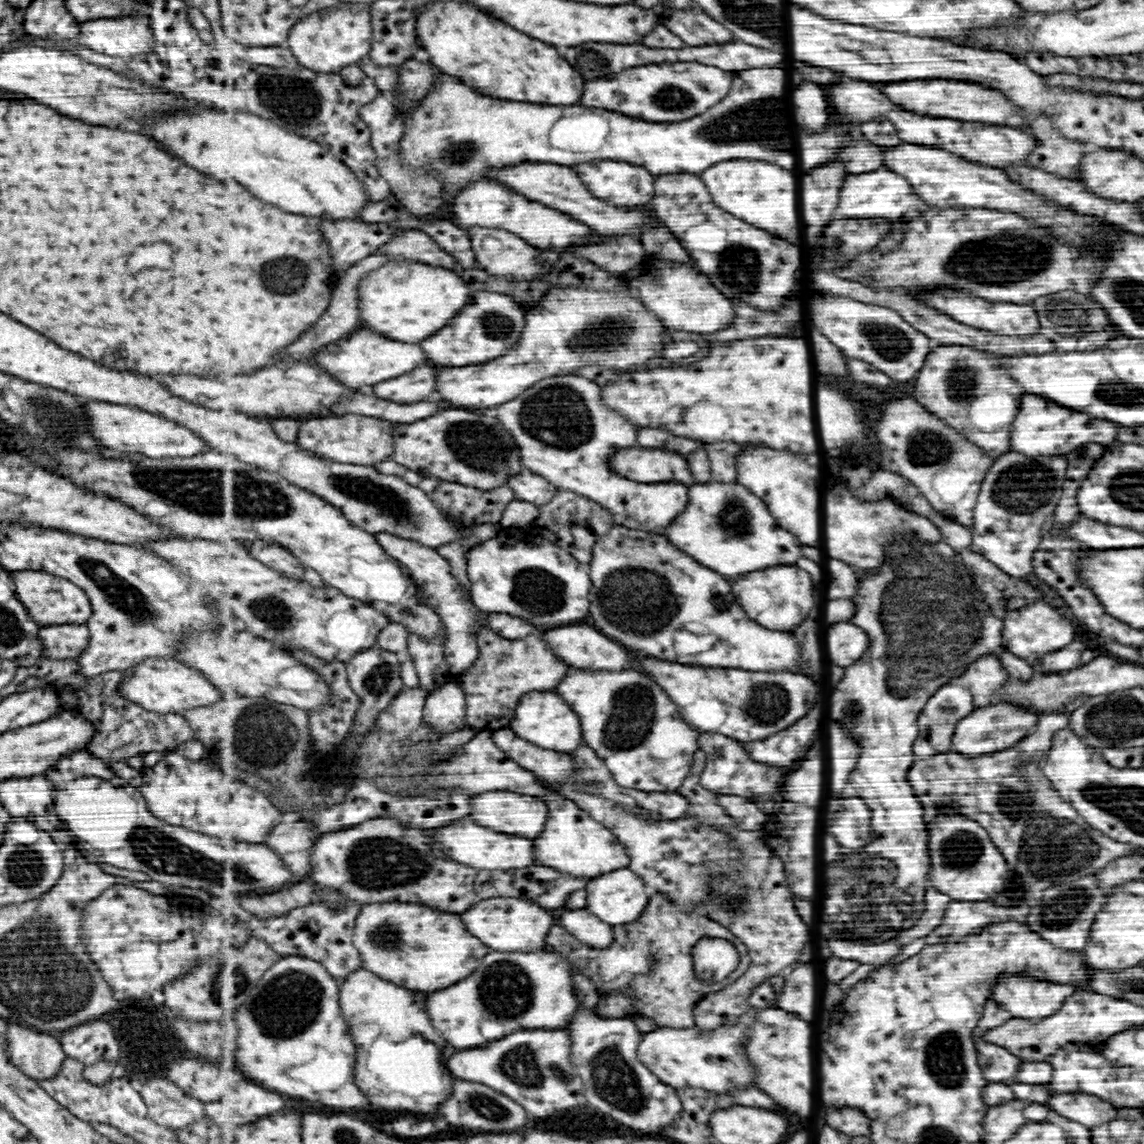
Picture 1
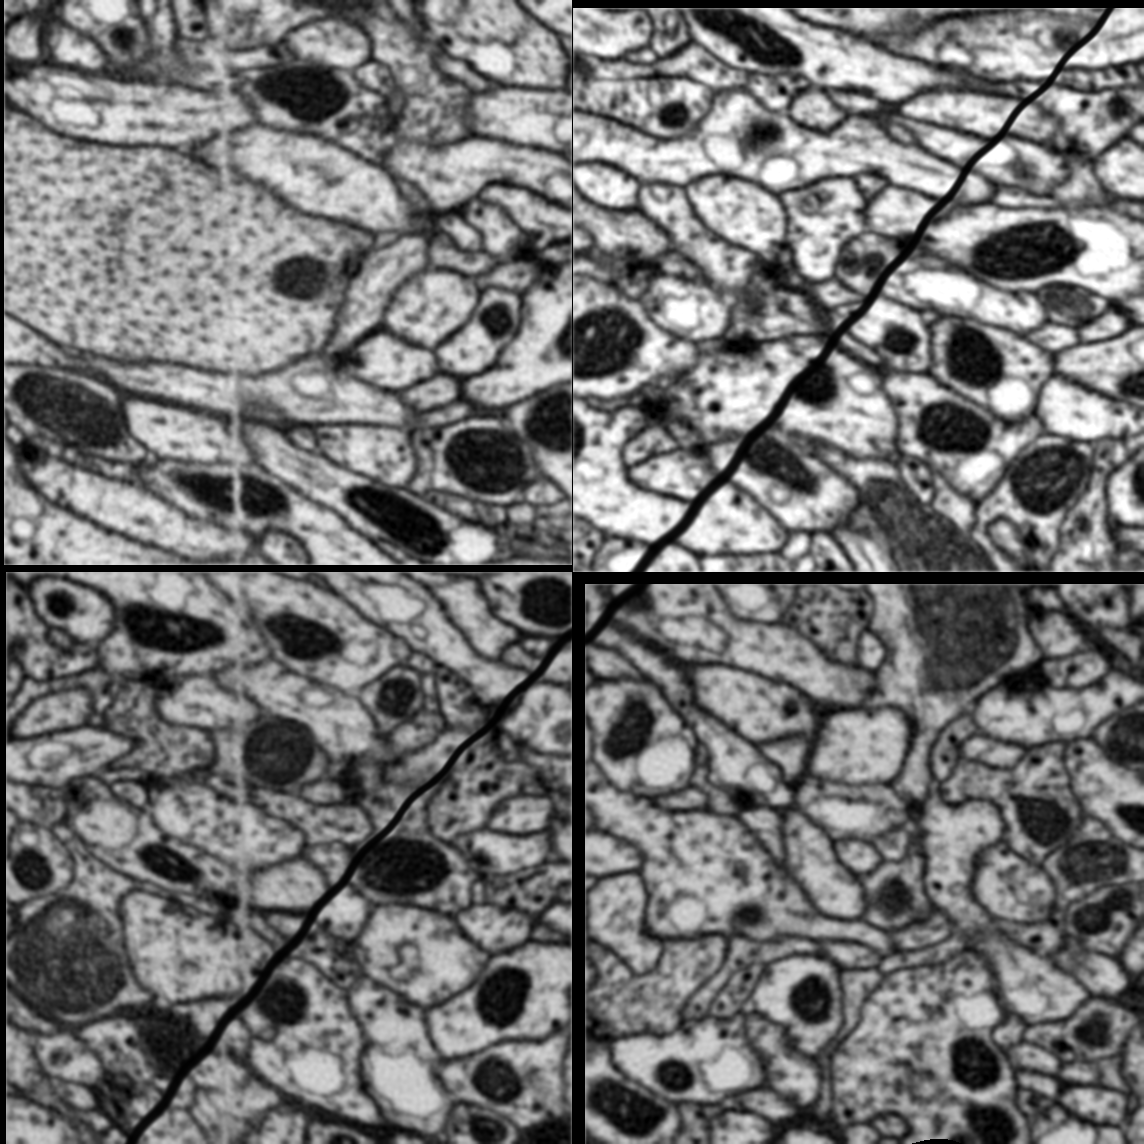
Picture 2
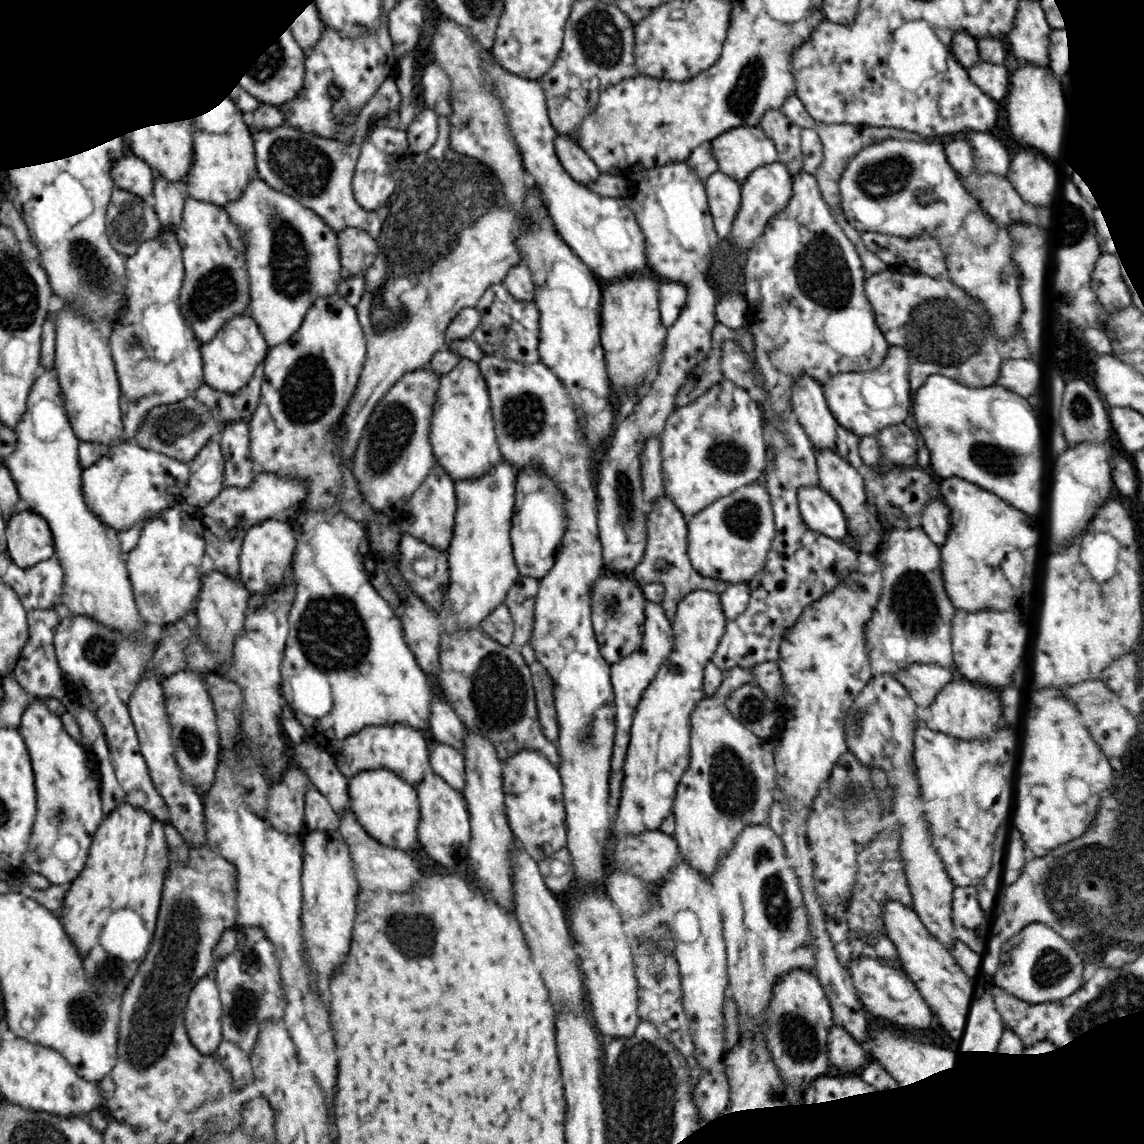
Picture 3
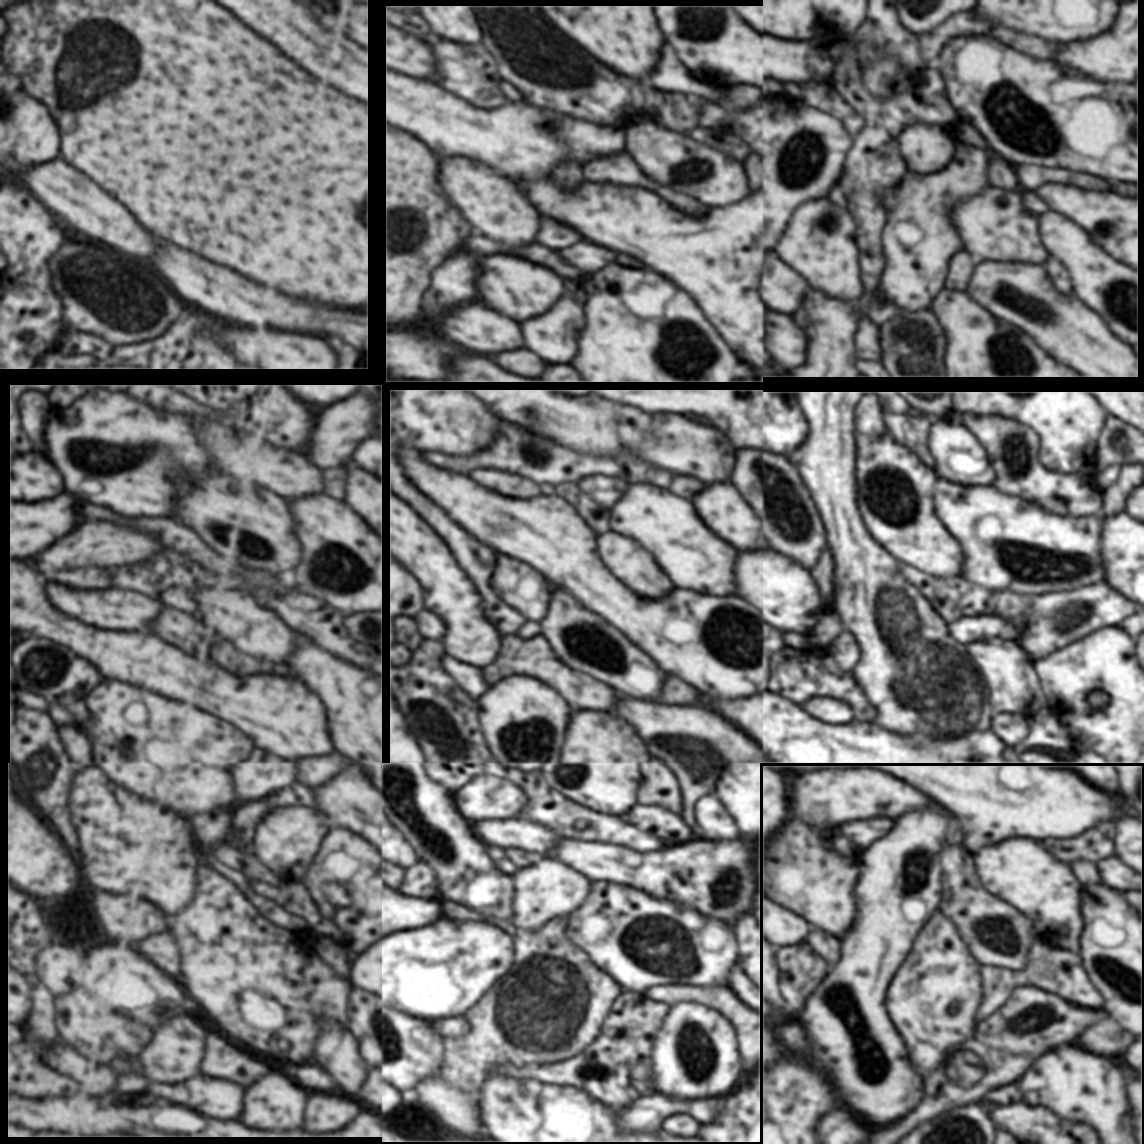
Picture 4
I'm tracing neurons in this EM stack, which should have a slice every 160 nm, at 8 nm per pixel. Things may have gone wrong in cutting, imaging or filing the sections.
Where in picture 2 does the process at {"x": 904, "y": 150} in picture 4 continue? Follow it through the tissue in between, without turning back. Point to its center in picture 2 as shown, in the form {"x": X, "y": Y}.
{"x": 815, "y": 111}

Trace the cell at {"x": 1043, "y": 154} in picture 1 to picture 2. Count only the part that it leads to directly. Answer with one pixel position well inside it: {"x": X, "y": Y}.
{"x": 1090, "y": 120}

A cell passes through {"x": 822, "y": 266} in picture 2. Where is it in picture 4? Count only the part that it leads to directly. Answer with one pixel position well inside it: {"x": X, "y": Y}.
{"x": 920, "y": 240}

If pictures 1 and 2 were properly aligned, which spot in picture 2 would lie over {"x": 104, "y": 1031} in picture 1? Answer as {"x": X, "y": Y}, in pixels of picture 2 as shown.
{"x": 125, "y": 1030}

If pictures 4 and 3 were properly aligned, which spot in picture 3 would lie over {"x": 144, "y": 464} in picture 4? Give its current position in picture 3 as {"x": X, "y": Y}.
{"x": 763, "y": 987}

